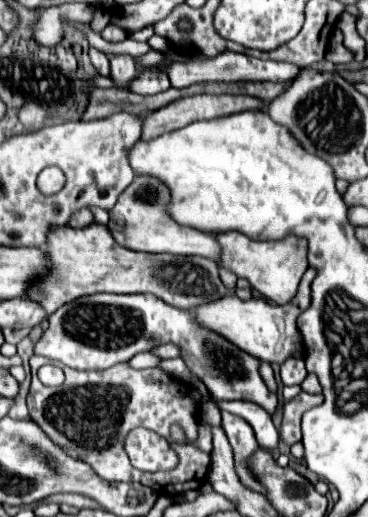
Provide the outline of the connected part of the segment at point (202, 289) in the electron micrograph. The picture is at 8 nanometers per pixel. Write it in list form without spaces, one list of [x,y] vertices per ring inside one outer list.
[[[92,224],[88,228],[58,228],[48,236],[46,252],[54,264],[58,276],[36,284],[26,296],[48,308],[48,314],[56,312],[68,300],[96,294],[96,292],[116,292],[116,294],[154,294],[160,300],[182,308],[192,310],[200,304],[224,298],[230,290],[220,282],[218,268],[212,260],[198,256],[168,256],[168,254],[144,254],[132,252],[120,246],[110,234],[108,226]]]

